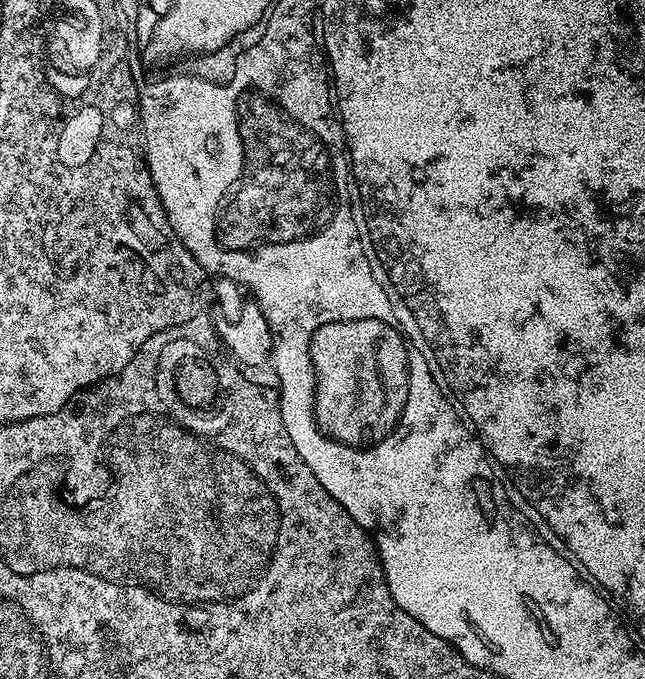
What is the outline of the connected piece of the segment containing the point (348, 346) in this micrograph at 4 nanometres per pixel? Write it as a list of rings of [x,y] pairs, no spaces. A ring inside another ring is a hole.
[[[332,316],[332,320],[320,320],[320,324],[312,328],[312,336],[308,336],[308,368],[312,368],[312,428],[316,428],[316,436],[328,440],[328,444],[348,448],[348,452],[376,452],[380,444],[388,444],[388,440],[404,428],[404,416],[408,416],[408,400],[412,400],[412,356],[416,356],[416,344],[412,344],[408,328],[404,328],[404,324],[392,324],[392,320],[384,320],[384,316]]]

